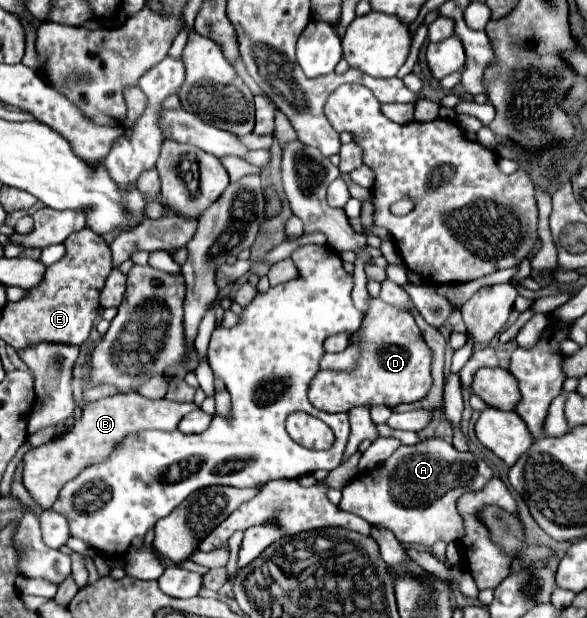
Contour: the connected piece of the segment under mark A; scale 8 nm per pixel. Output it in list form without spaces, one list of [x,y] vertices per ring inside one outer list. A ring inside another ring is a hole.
[[[424,440],[414,446],[400,446],[382,466],[372,472],[358,474],[354,480],[350,480],[342,488],[340,508],[364,518],[370,524],[386,526],[401,543],[422,544],[431,548],[438,540],[462,540],[464,522],[456,510],[456,502],[466,492],[482,490],[492,478],[494,472],[490,470],[490,466],[472,452],[458,452],[452,444],[446,444],[444,440]]]

